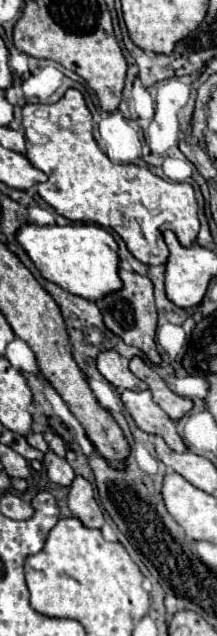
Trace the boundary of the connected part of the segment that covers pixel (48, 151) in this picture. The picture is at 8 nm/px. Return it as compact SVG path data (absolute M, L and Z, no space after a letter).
M67 89L53 105L25 105L23 127L33 127L37 133L49 137L45 145L27 145L27 159L47 173L49 179L37 185L37 193L63 217L113 229L145 265L167 263L169 249L163 241L165 229L171 229L183 247L195 243L199 217L193 187L189 183L165 181L149 167L113 163L93 139L93 117L77 89Z

